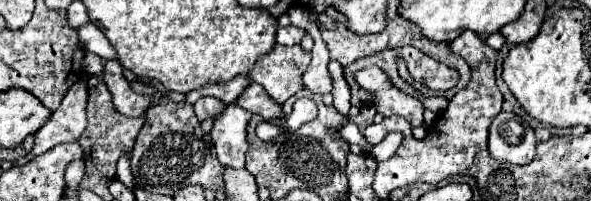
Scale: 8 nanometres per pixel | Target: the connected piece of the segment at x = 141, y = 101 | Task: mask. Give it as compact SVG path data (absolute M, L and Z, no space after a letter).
M117 60L105 62L105 72L103 72L103 82L107 84L115 110L121 112L123 116L143 116L145 110L151 104L151 96L141 96L133 92L129 86L127 78L123 76L123 68Z

